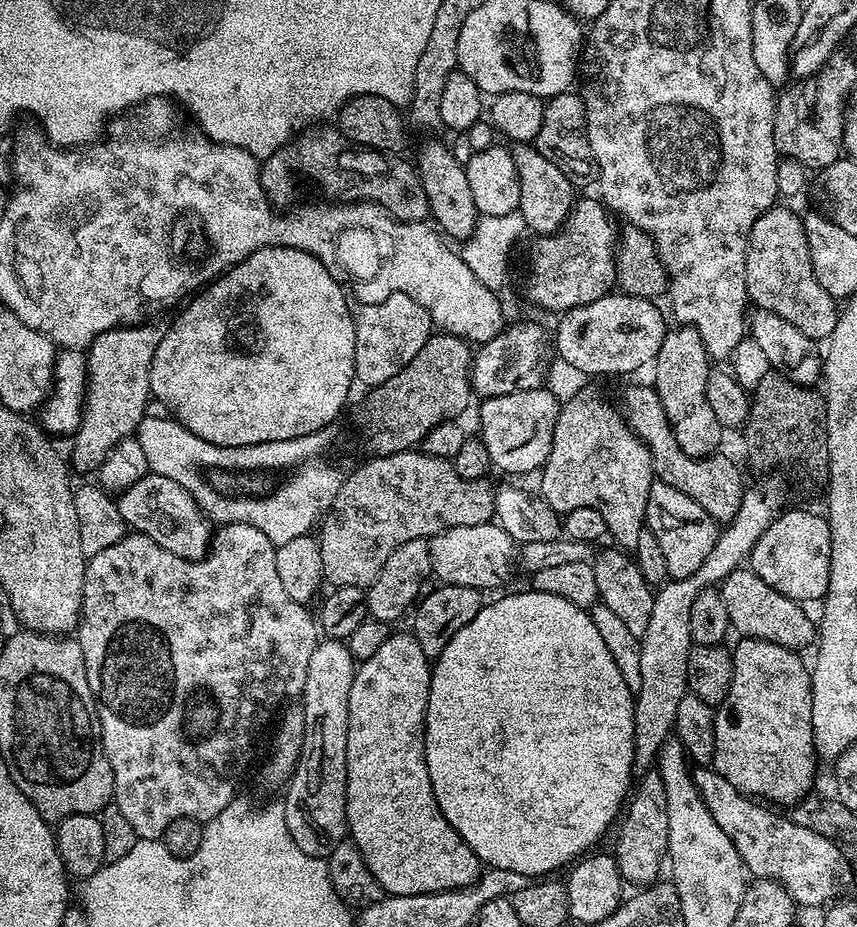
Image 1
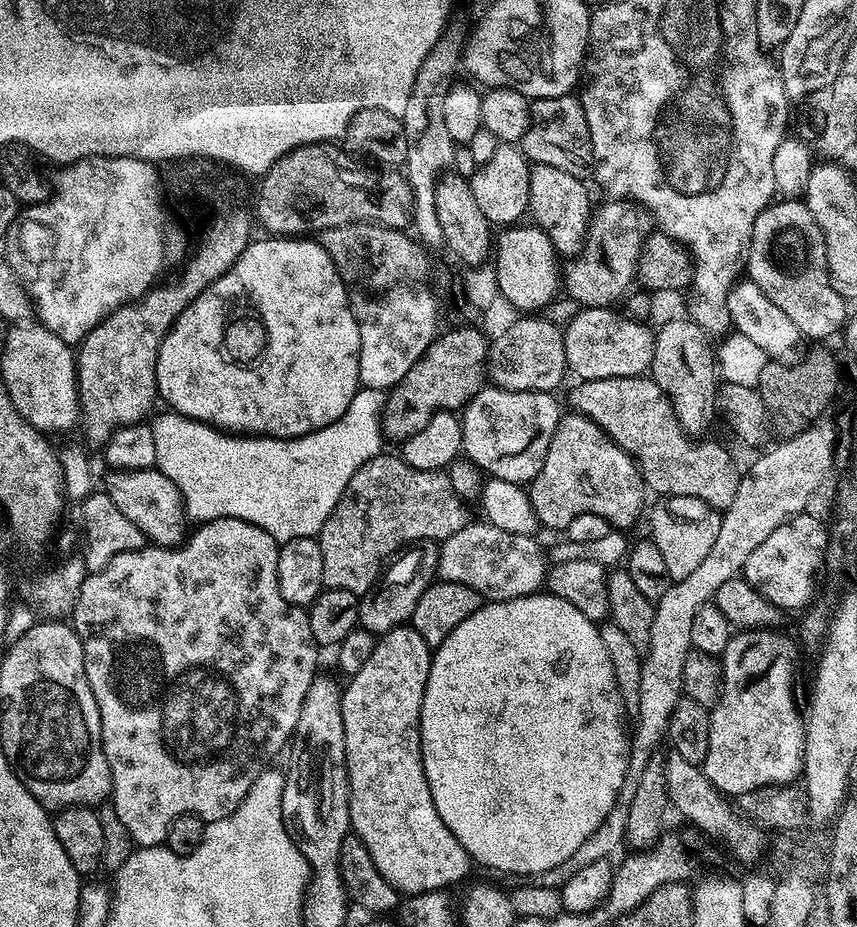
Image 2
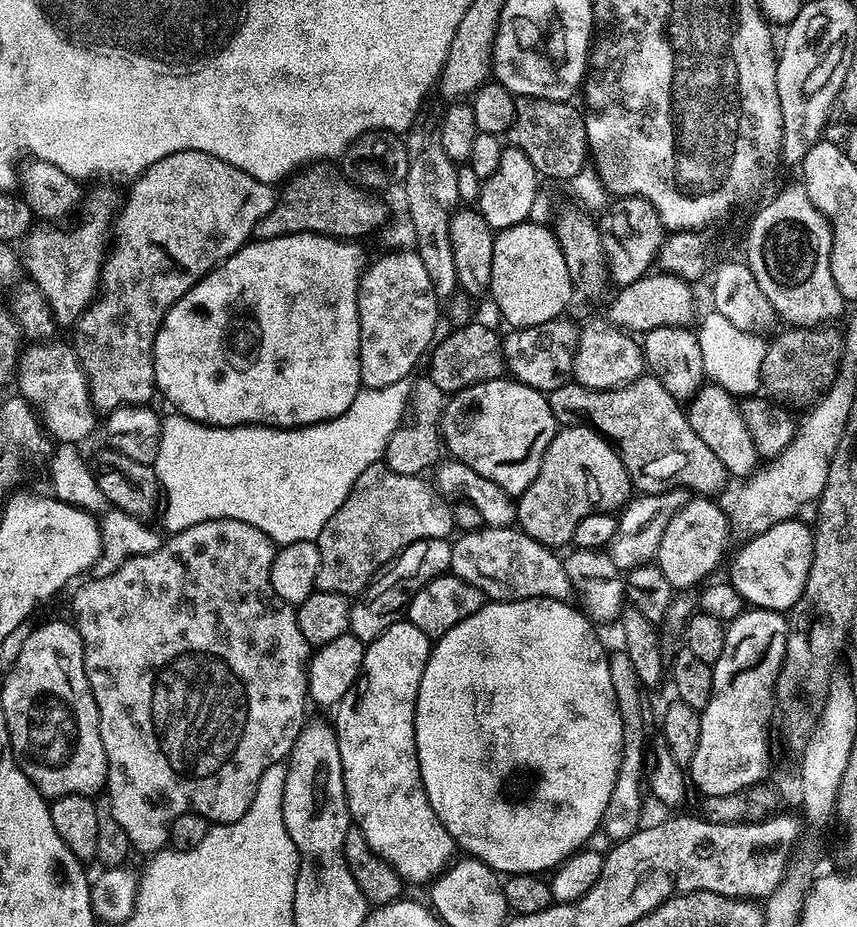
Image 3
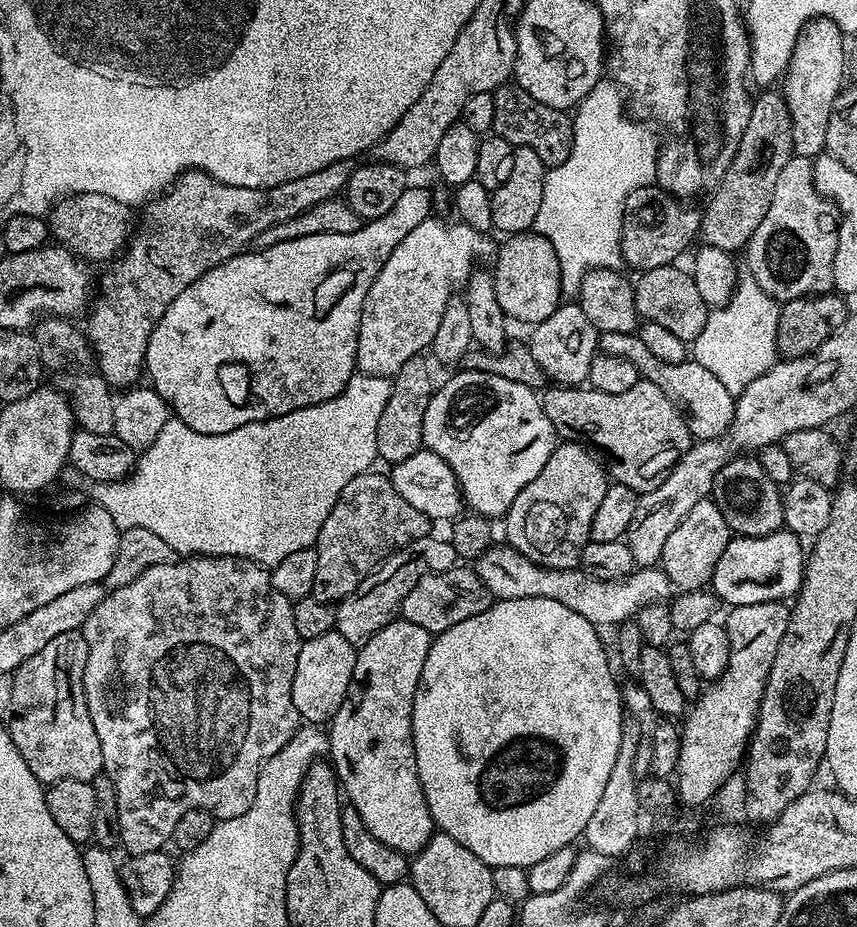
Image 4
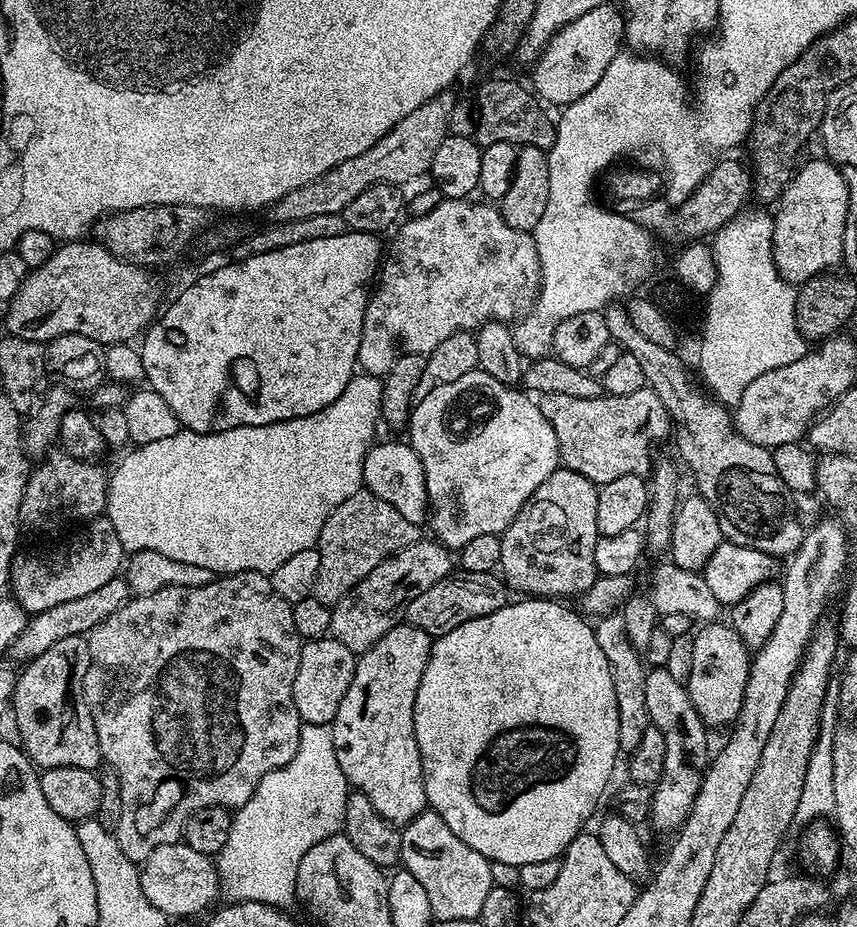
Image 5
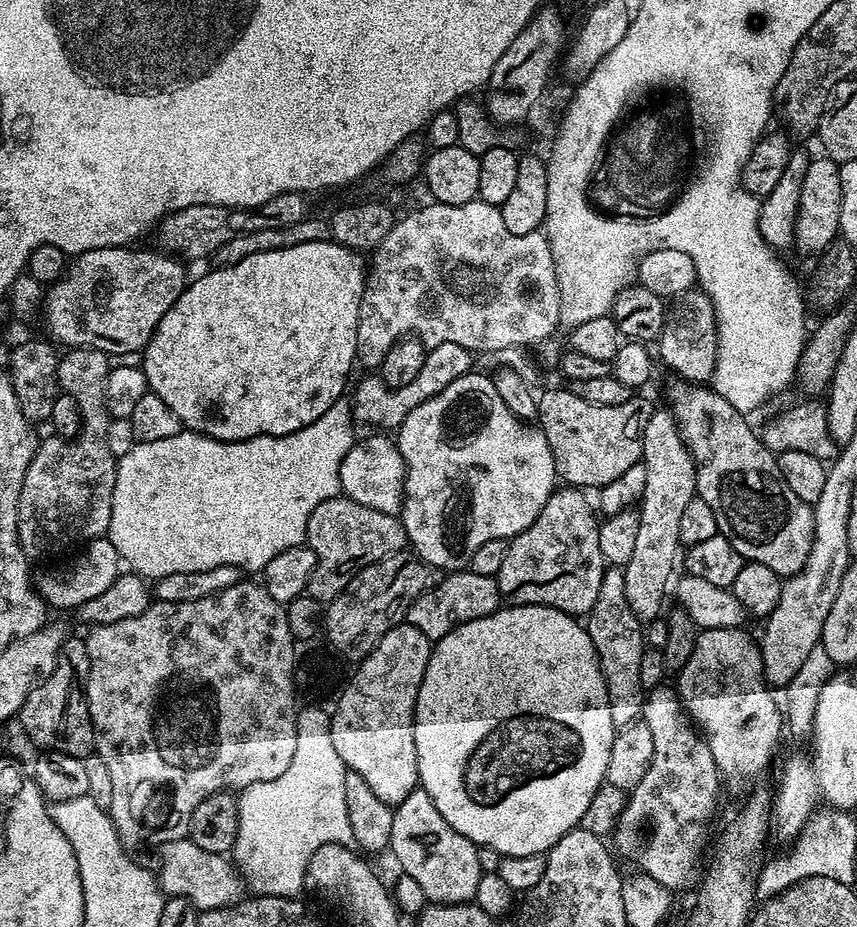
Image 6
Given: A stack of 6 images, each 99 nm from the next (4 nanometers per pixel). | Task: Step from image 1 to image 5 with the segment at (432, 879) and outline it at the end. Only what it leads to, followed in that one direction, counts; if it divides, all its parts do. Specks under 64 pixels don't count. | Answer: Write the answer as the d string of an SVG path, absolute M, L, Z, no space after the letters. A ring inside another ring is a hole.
M397 622L390 631L382 634L382 638L357 659L353 681L330 725L334 754L338 754L338 766L342 766L342 774L346 774L349 785L366 794L374 810L397 826L409 824L419 812L429 807L422 758L414 734L414 698L418 698L418 682L422 682L422 670L426 670L426 662L432 653L432 641L433 637L428 636L426 630L418 630L407 622Z

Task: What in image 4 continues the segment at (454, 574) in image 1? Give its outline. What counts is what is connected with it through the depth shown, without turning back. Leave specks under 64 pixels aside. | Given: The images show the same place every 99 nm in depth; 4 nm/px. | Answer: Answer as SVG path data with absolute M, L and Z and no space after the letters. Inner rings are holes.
M507 546L488 548L486 554L482 554L474 561L474 571L478 574L478 578L482 578L482 582L486 582L486 586L492 591L496 600L554 598L554 602L562 602L562 606L574 610L574 614L582 614L582 618L586 618L591 624L597 626L603 626L603 624L619 626L631 621L648 604L663 604L671 601L674 596L670 578L659 566L636 568L629 576L624 576L621 580L603 580L575 568L544 568L541 564L536 564L530 558L523 556L518 549Z

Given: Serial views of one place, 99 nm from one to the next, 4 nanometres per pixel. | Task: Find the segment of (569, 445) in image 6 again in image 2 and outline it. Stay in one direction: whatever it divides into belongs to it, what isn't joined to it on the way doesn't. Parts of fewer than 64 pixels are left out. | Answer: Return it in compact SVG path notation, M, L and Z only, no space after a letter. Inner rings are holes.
M647 375L642 376L619 376L618 378L606 378L605 380L580 380L568 392L568 404L573 413L581 416L587 416L604 432L605 436L609 436L616 445L623 450L631 460L636 462L636 469L640 472L640 478L644 482L644 487L649 493L657 492L657 497L667 498L669 496L696 496L702 502L706 502L711 508L723 510L730 506L730 502L734 502L734 494L738 494L738 486L740 485L741 473L736 472L736 464L732 461L732 456L720 444L715 444L712 440L702 440L706 438L693 438L678 422L678 418L674 414L674 410L670 406L670 402L666 398L666 394L661 388L654 383Z

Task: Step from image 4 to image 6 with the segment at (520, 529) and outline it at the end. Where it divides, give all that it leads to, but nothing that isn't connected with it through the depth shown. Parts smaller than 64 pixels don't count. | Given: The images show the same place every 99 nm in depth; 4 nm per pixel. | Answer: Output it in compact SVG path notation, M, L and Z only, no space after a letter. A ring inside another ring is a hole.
M557 487L532 525L507 541L502 566L494 573L501 601L546 606L577 618L592 611L606 562L598 550L598 516L584 496L581 489Z

